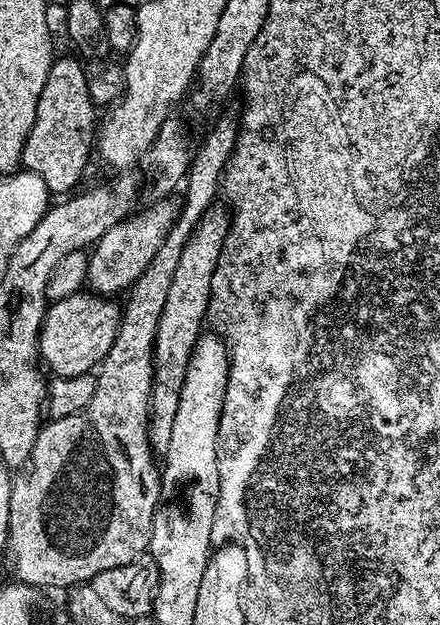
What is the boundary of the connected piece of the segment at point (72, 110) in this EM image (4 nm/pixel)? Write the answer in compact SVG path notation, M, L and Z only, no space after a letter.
M74 55L59 56L54 60L48 71L48 83L44 83L44 91L40 91L36 123L32 123L32 131L22 152L22 165L40 175L54 195L66 195L79 188L78 180L85 175L90 153L92 157L96 149L99 110L90 97L88 73L82 70L82 66L83 62Z

